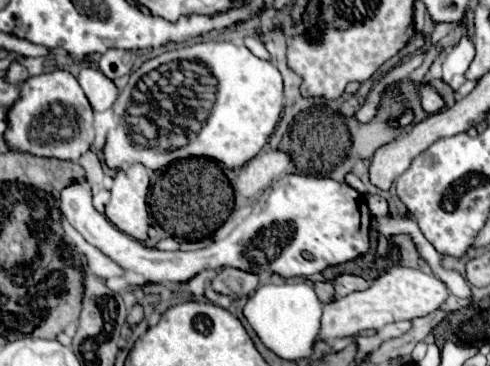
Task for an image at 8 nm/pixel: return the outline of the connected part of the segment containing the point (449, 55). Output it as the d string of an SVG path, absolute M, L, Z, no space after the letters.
M462 39L458 45L452 49L446 49L442 53L442 71L444 71L444 81L454 75L464 75L468 71L468 65L472 63L474 57L474 45L468 39Z

